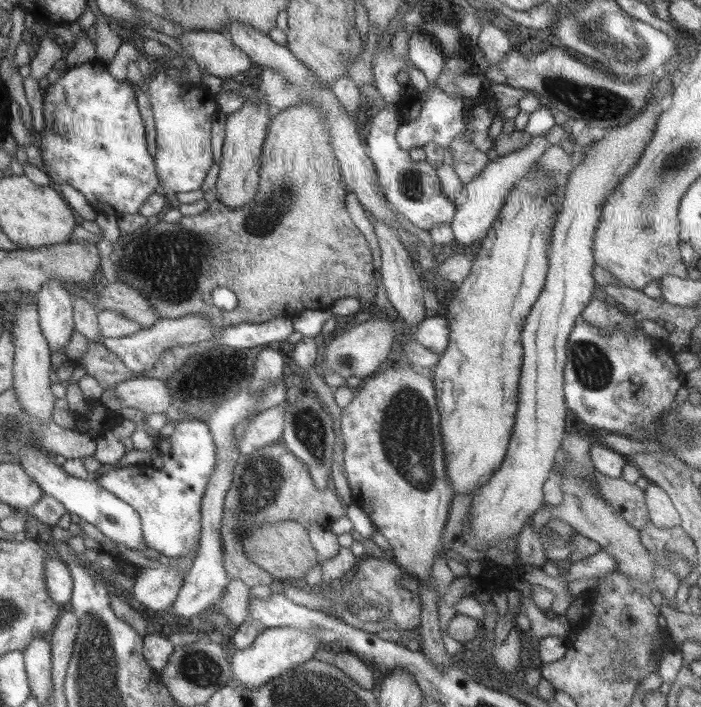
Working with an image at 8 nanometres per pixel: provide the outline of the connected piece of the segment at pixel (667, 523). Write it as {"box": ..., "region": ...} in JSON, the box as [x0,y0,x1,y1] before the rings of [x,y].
{"box":[645,484,681,528],"region":[[[653,484],[645,488],[645,506],[651,524],[655,524],[657,528],[675,528],[681,524],[681,516],[673,506],[671,498],[661,488],[655,488]]]}

